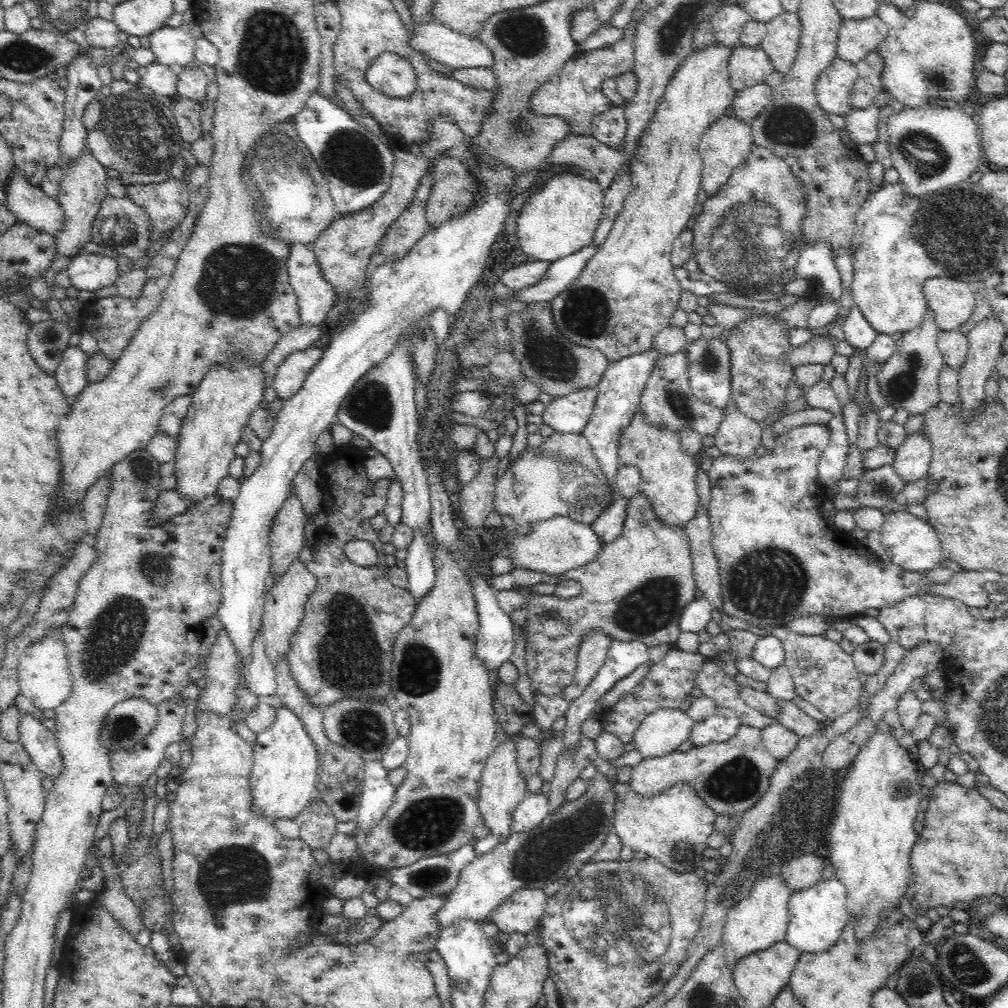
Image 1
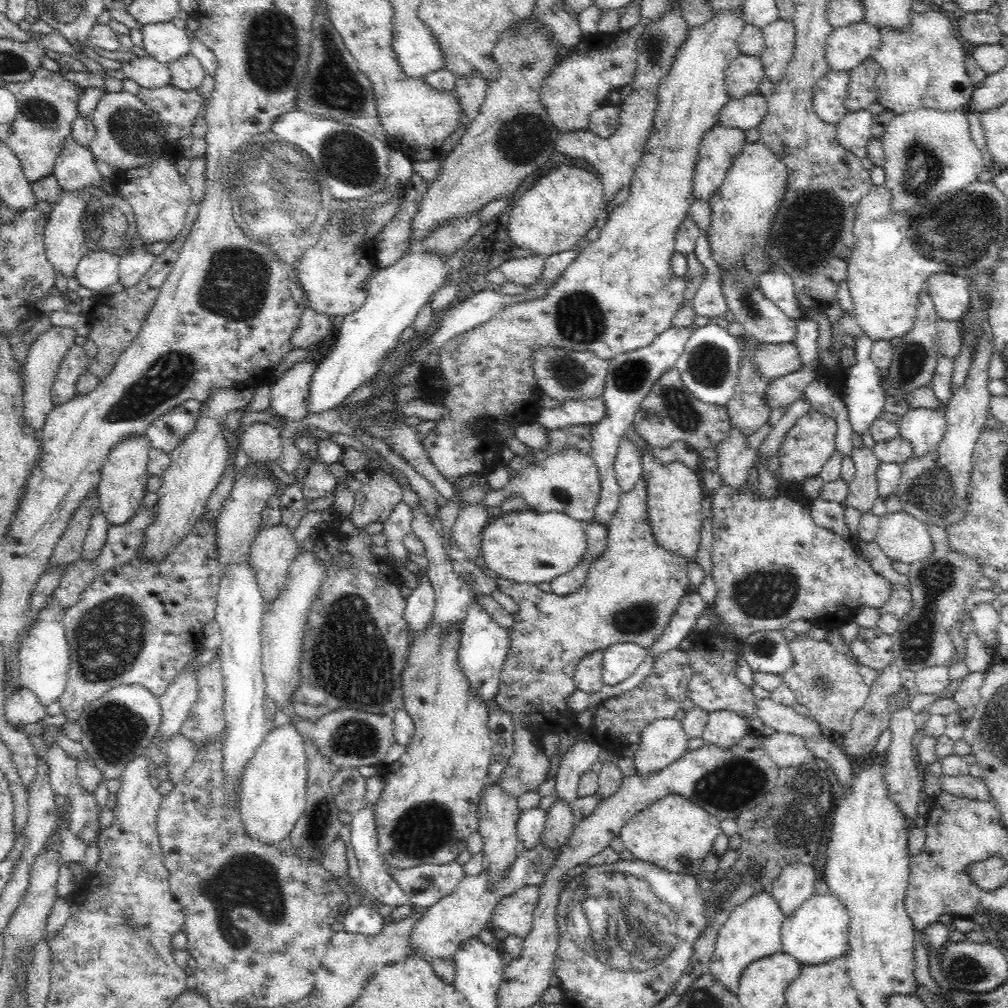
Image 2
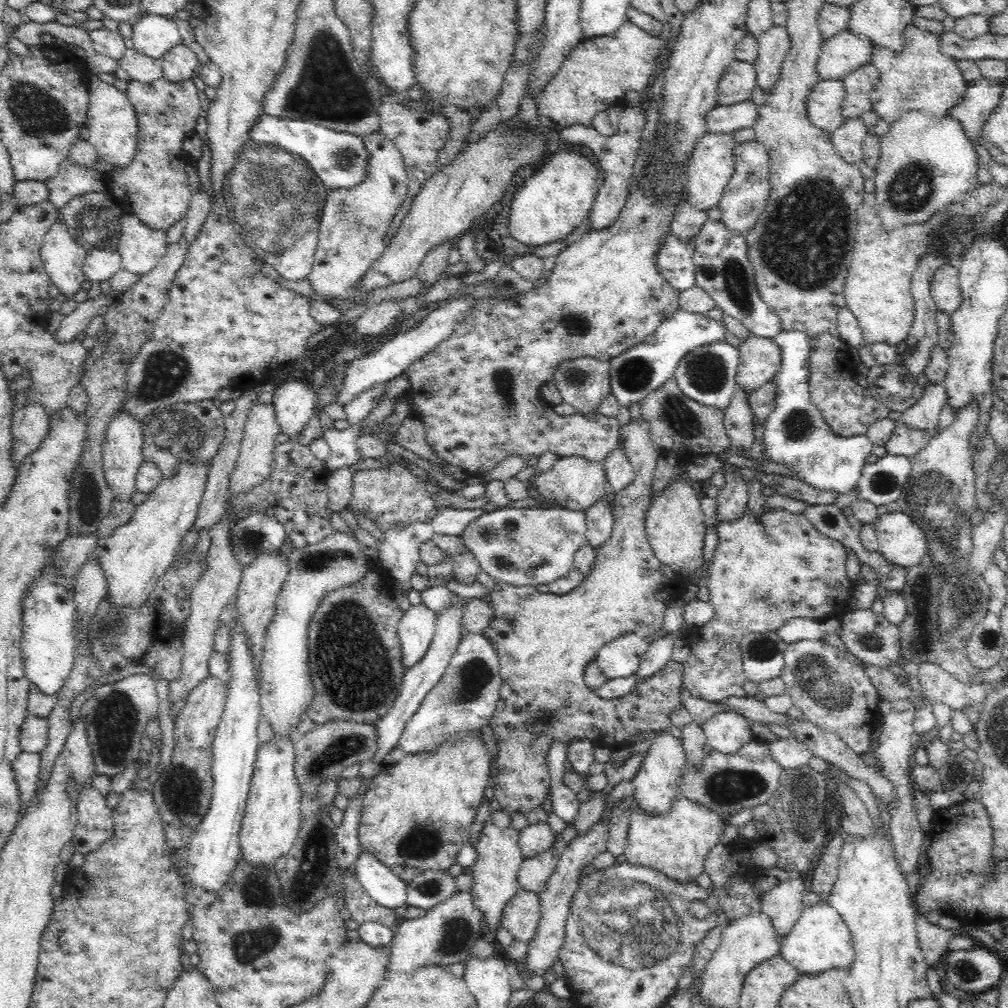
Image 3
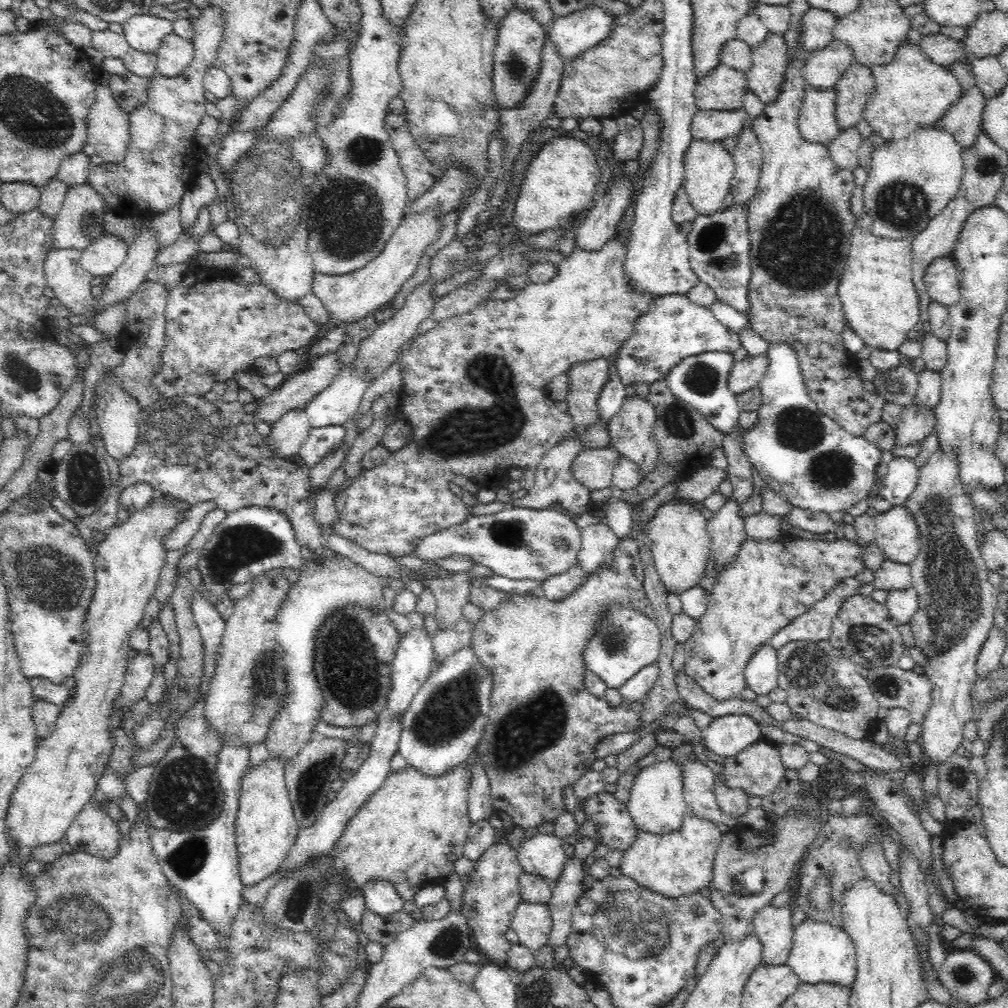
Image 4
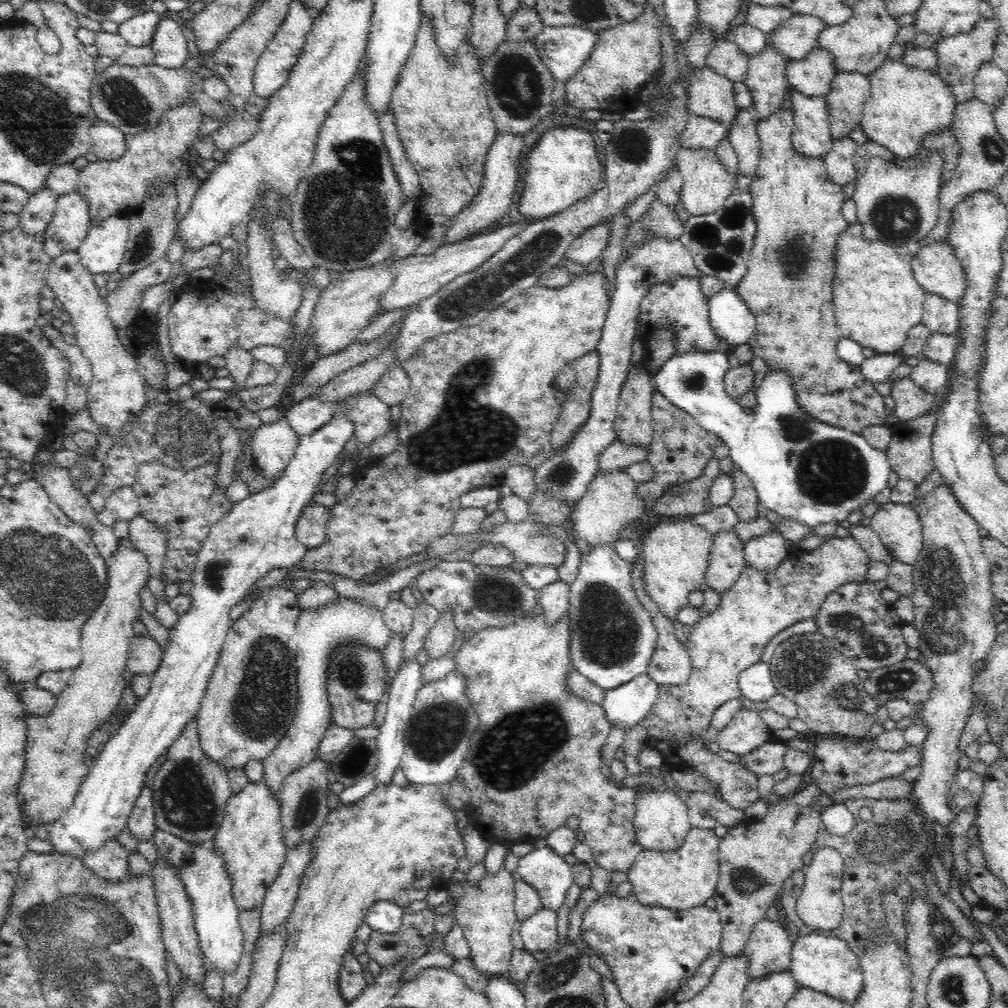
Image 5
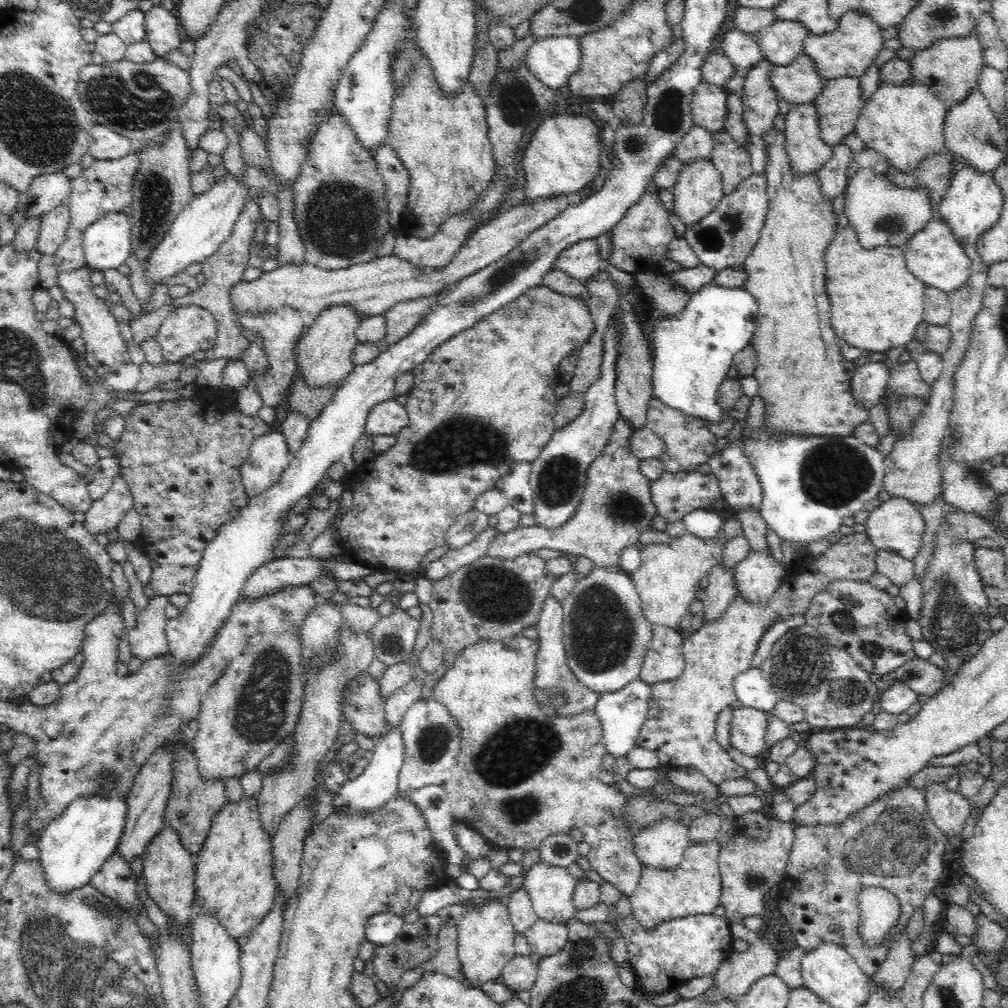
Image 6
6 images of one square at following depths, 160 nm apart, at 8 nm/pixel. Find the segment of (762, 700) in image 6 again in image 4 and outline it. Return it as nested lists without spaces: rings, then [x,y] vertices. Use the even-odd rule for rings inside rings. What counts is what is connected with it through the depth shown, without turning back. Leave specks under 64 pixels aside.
[[[762,645],[748,661],[744,669],[745,683],[756,696],[768,696],[777,687],[777,651],[770,645]]]

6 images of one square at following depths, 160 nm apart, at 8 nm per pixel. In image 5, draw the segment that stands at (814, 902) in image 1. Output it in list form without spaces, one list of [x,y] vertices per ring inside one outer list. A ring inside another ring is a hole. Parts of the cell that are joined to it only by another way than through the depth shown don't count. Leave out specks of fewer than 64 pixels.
[[[812,932],[794,941],[791,950],[790,971],[800,987],[826,993],[851,1006],[863,989],[863,975],[859,958],[840,937]]]

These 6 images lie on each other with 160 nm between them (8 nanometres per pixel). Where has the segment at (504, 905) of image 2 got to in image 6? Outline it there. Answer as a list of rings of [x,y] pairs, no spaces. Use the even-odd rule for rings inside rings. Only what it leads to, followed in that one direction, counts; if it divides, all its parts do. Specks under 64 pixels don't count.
[[[538,919],[525,933],[532,953],[540,958],[556,955],[567,943],[568,927],[560,923],[548,923]]]

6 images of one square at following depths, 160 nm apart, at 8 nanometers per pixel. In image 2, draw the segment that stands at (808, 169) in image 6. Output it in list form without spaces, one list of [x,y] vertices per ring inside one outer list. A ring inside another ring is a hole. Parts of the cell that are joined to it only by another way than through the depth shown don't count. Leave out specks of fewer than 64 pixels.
[[[828,71],[813,86],[814,110],[824,123],[837,125],[847,113],[848,73]]]

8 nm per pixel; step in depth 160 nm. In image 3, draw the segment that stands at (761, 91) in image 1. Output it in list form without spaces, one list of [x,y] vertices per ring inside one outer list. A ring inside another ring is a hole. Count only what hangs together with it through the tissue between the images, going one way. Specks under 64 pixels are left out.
[[[742,101],[735,105],[716,106],[706,114],[706,133],[733,134],[736,130],[750,128],[758,118],[757,107],[752,101]]]

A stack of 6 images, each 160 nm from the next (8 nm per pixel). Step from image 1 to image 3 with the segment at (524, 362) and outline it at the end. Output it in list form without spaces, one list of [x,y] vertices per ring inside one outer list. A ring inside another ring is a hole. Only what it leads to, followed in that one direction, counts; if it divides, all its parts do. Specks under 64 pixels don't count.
[[[584,357],[561,362],[554,373],[554,381],[558,383],[558,391],[564,403],[573,406],[576,412],[590,415],[597,412],[598,406],[611,393],[609,361],[596,360],[594,357]]]

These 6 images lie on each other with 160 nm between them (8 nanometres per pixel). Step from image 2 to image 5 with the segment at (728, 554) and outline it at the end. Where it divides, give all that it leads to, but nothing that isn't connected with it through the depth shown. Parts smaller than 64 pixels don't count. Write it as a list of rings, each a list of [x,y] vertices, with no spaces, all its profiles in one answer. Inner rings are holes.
[[[834,536],[824,539],[824,542],[813,552],[793,551],[786,560],[781,562],[780,566],[775,568],[775,571],[768,572],[767,575],[762,575],[756,569],[745,567],[735,583],[721,594],[717,609],[709,615],[701,616],[692,626],[687,641],[683,643],[692,665],[688,680],[678,686],[675,684],[659,685],[656,702],[644,718],[643,726],[649,739],[648,747],[662,754],[663,763],[667,768],[672,770],[693,769],[709,782],[720,787],[722,800],[726,801],[730,807],[740,811],[744,811],[755,801],[761,799],[756,776],[746,771],[742,764],[727,762],[718,757],[716,752],[710,750],[704,737],[705,730],[711,726],[713,714],[719,706],[729,700],[740,698],[739,674],[760,660],[766,644],[788,626],[815,617],[819,613],[820,604],[824,602],[826,594],[830,594],[834,588],[846,582],[864,582],[869,562],[868,553],[854,537],[838,538]]]

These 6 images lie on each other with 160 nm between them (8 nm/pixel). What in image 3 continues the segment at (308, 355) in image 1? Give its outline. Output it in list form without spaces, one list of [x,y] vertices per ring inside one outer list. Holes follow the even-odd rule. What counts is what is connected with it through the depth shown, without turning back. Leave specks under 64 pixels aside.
[[[296,376],[287,379],[286,384],[276,390],[273,400],[280,432],[296,439],[310,422],[316,401],[317,394],[307,381]]]

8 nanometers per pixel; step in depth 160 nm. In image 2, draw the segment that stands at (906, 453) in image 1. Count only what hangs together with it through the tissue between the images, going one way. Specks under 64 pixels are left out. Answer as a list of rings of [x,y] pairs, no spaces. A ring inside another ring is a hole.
[[[940,401],[938,408],[909,408],[898,418],[899,435],[913,446],[913,456],[934,450],[946,430],[944,415],[946,403]]]

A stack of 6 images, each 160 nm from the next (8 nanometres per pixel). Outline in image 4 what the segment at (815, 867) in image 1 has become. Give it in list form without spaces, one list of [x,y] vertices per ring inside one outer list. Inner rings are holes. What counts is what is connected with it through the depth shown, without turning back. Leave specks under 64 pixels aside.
[[[766,905],[753,918],[754,935],[762,943],[762,965],[786,965],[791,951],[793,929],[790,908]]]

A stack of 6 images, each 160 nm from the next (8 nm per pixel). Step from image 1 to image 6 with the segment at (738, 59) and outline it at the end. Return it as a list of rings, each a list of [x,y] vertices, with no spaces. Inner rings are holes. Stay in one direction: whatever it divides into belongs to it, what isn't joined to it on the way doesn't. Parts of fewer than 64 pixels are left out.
[[[701,81],[694,89],[691,109],[693,125],[700,125],[710,133],[724,130],[727,108],[723,87]]]

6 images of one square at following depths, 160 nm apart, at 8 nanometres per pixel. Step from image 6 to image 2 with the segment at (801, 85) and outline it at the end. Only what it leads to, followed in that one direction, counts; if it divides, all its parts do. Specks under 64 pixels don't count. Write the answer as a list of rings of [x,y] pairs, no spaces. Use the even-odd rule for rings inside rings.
[[[862,21],[834,29],[827,38],[828,70],[850,72],[880,47],[880,31]]]

